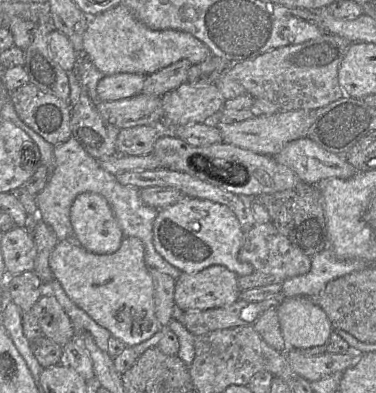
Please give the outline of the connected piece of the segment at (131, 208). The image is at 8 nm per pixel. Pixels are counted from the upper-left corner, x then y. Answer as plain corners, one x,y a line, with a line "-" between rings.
71,135
67,141
55,146
54,169
45,187
36,195
38,217
53,229
58,241
75,240
70,221
70,208
74,199
84,192
102,195
109,203
124,237
137,237
143,242
147,267
166,273
175,280
180,276
181,271
168,263
157,252
153,243
153,224
159,209
148,206
142,201
140,188
120,184
115,175
103,169

